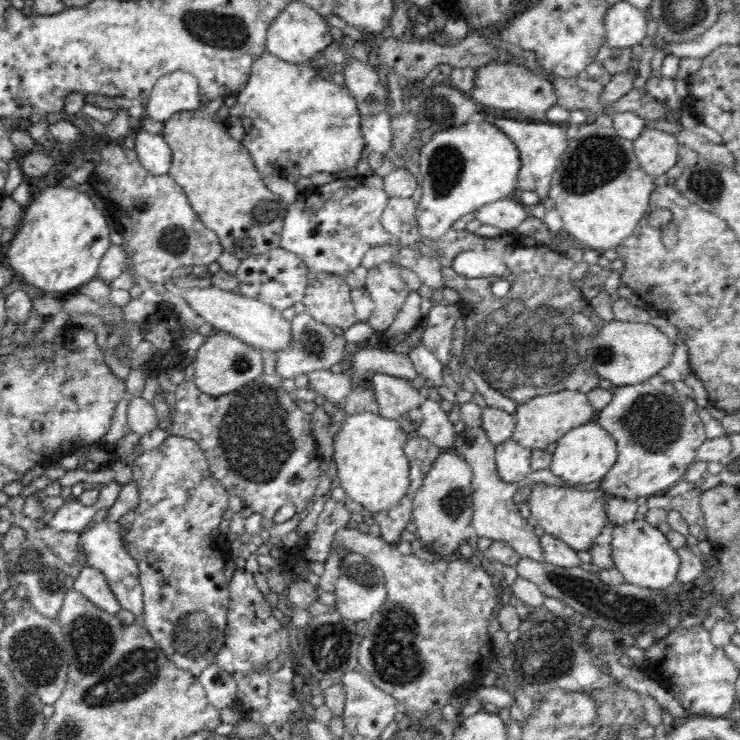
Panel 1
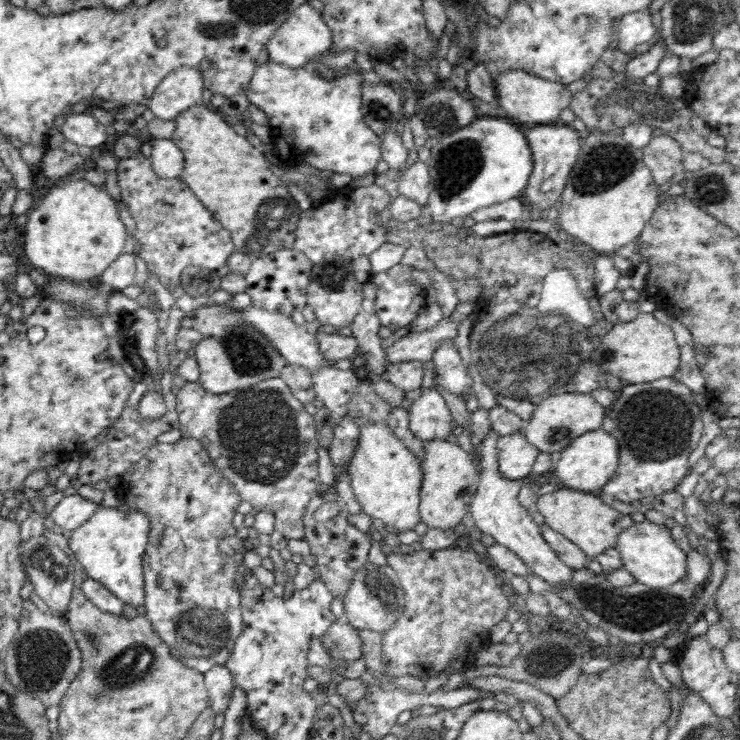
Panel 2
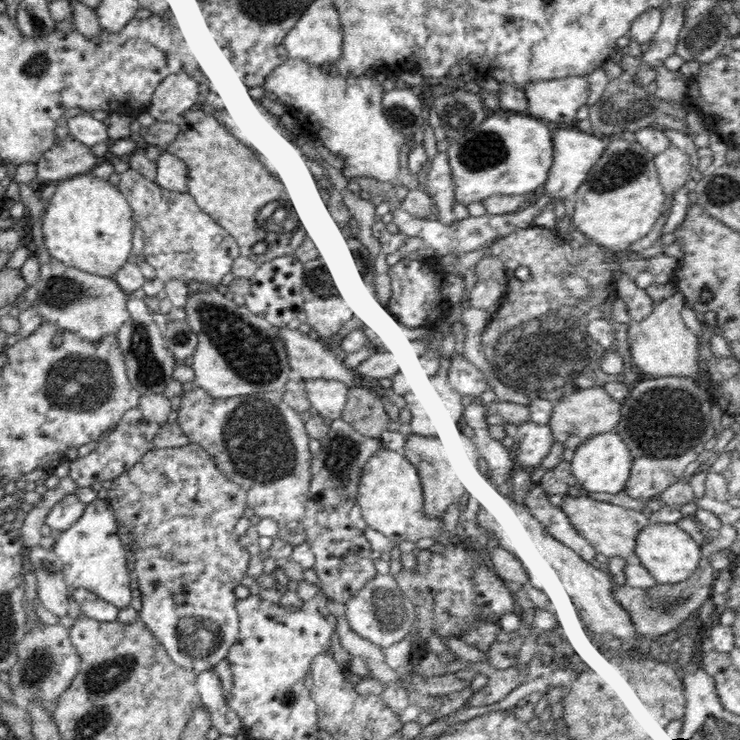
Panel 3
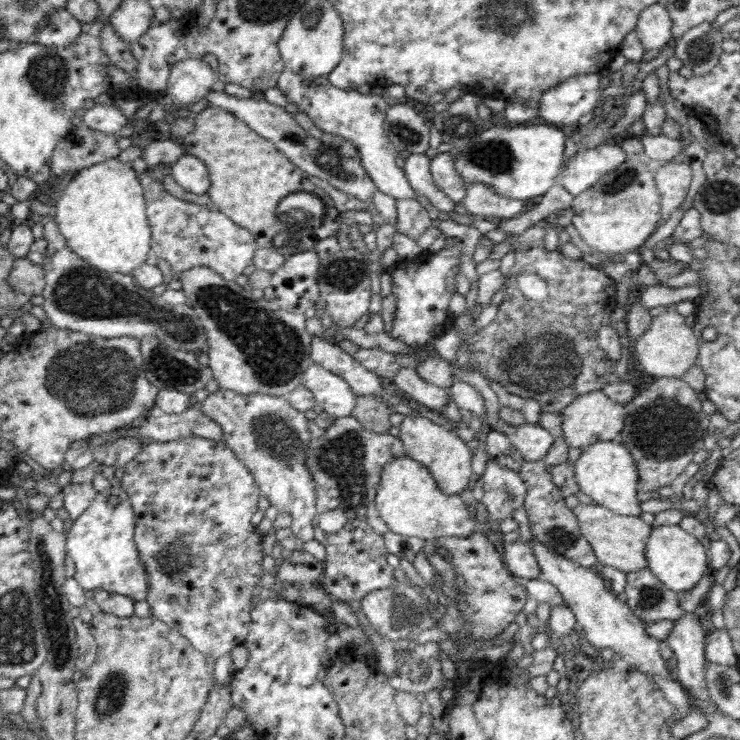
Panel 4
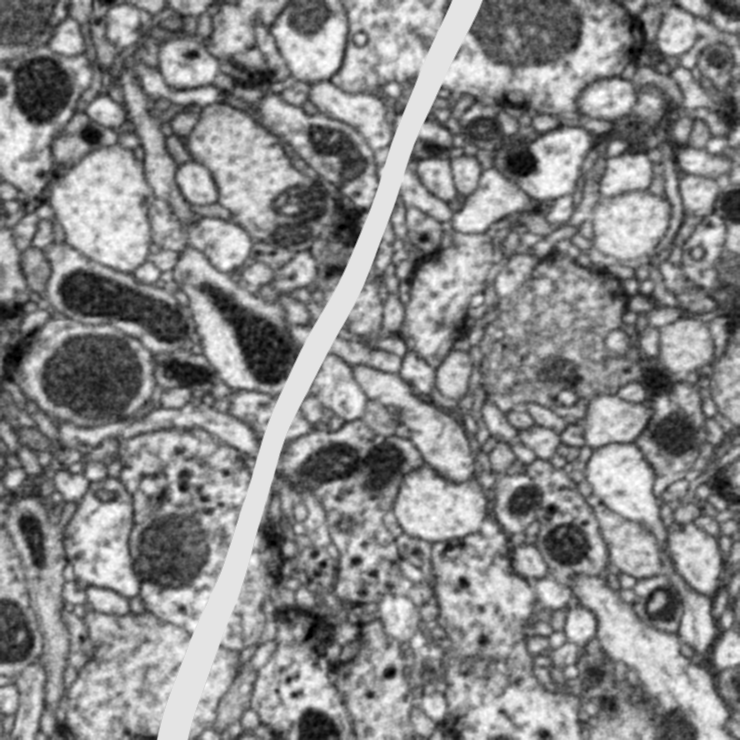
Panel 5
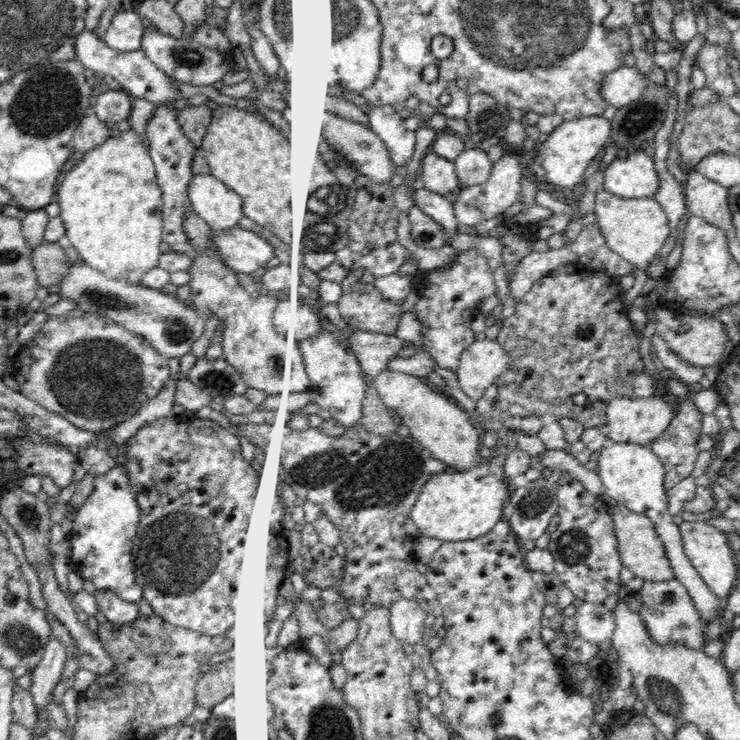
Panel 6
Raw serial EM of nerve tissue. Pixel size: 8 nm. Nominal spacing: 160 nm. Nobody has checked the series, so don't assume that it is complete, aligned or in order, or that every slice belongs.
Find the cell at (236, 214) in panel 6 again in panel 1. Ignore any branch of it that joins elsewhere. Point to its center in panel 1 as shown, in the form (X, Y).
(155, 155)

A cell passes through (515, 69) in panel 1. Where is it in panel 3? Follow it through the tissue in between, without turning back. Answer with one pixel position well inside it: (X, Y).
(558, 100)

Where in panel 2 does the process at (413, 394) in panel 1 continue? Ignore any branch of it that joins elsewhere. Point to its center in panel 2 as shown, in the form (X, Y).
(365, 327)

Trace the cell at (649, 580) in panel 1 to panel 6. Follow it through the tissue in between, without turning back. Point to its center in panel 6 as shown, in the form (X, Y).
(708, 550)

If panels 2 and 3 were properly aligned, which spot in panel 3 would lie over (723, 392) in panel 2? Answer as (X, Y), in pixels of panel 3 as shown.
(729, 388)

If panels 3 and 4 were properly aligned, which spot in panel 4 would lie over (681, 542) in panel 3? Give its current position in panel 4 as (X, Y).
(676, 545)

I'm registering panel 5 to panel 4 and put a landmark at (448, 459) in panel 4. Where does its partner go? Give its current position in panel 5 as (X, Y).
(453, 461)

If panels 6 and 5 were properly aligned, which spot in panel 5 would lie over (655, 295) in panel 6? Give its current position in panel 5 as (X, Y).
(655, 298)

